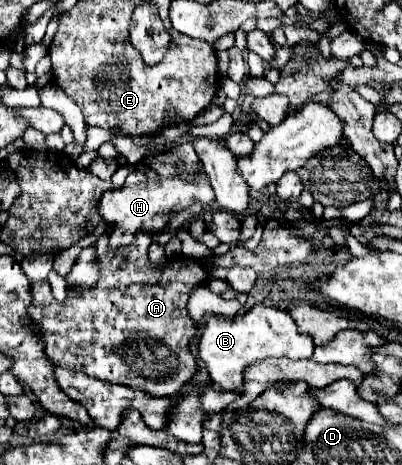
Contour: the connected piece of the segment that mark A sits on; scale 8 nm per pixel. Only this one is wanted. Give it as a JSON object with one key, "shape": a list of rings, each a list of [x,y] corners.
{"shape":[[[144,230],[136,232],[134,240],[128,246],[110,248],[100,240],[100,278],[98,282],[80,292],[68,292],[66,300],[58,302],[52,296],[48,282],[34,282],[32,296],[34,304],[30,308],[32,320],[38,322],[46,354],[54,366],[68,370],[84,372],[92,378],[106,380],[112,384],[124,384],[134,390],[152,392],[154,396],[172,396],[176,394],[198,370],[196,356],[190,352],[190,342],[196,336],[198,326],[188,316],[188,294],[198,286],[204,286],[210,280],[210,274],[202,268],[200,260],[186,256],[168,260],[164,264],[152,264],[148,260],[148,236]]]}

